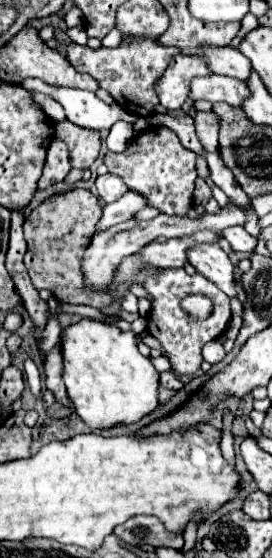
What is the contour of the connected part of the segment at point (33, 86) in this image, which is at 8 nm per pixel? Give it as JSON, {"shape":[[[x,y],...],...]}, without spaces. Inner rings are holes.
{"shape":[[[27,78],[22,82],[26,90],[38,90],[54,98],[62,104],[66,118],[74,122],[80,128],[92,128],[92,130],[108,130],[114,122],[126,120],[134,122],[138,116],[128,114],[118,104],[106,104],[102,102],[94,92],[88,90],[74,90],[74,88],[53,87],[39,78]]]}

